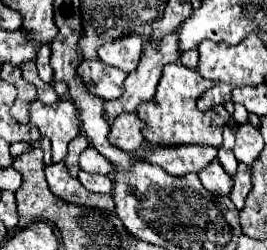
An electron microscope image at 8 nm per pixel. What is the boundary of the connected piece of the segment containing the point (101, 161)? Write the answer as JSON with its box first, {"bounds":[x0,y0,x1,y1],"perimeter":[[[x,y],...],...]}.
{"bounds":[79,146,113,174],"perimeter":[[[93,146],[85,148],[79,164],[81,164],[81,170],[85,170],[85,172],[99,172],[99,174],[111,174],[113,172],[113,164],[109,160],[105,160],[105,156],[101,156],[97,152],[97,148],[93,148]]]}

